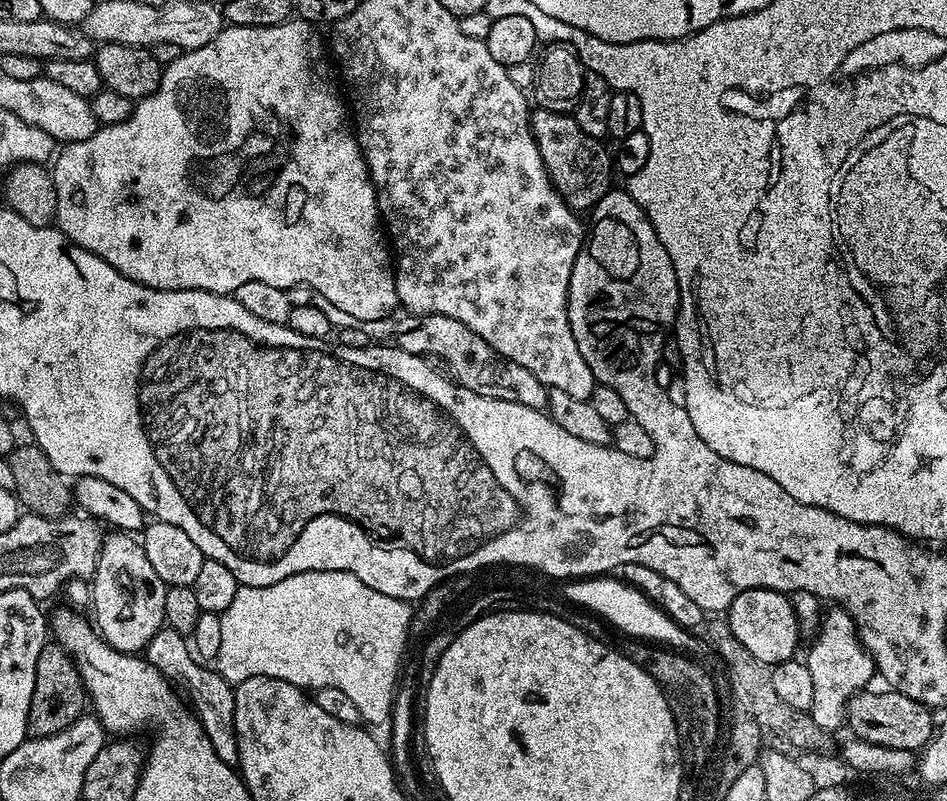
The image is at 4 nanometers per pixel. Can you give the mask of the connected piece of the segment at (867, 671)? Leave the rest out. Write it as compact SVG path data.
M832 606L823 613L819 629L815 633L814 641L808 648L806 663L810 670L810 679L814 685L814 702L812 703L812 717L818 726L825 728L830 734L835 728L845 723L848 714L848 702L853 696L865 691L868 684L877 675L876 663L871 654L864 651L860 642L860 635L856 633L856 623L843 607Z

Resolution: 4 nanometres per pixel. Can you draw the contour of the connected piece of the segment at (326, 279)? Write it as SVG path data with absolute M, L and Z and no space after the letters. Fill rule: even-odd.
M299 18L287 20L278 26L258 26L257 28L251 28L250 26L225 26L220 29L220 33L210 42L206 42L206 46L198 46L197 48L181 51L177 55L180 57L177 60L170 61L169 64L166 64L163 71L161 71L158 87L149 96L144 96L142 99L135 101L130 118L126 118L126 122L97 127L95 134L90 138L79 140L73 144L65 143L55 153L54 163L50 168L54 190L58 194L58 206L56 207L56 219L54 221L55 227L59 228L61 232L66 233L78 246L90 250L90 254L102 258L102 262L110 262L110 266L114 266L114 270L118 270L126 278L130 278L142 286L150 286L154 290L202 290L203 292L235 294L238 286L243 286L245 282L267 282L269 286L278 286L279 288L301 287L318 290L318 294L322 294L322 298L326 298L329 302L334 302L334 306L338 306L338 310L346 310L346 314L351 314L353 318L362 318L362 322L389 319L393 315L391 312L397 311L400 303L398 290L396 289L394 252L390 247L390 241L385 229L382 227L380 211L376 205L376 188L372 184L368 167L364 161L364 155L360 149L360 144L356 140L353 125L350 123L350 116L346 111L345 97L342 95L341 89L339 92L332 85L332 76L328 73L327 62L324 61L326 44L325 41L324 44L320 41L320 36L316 32L319 31L313 25L307 24L306 21Z

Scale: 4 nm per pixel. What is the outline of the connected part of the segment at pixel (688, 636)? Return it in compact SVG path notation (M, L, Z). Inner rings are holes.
M599 576L575 579L568 588L568 596L573 605L583 608L585 611L604 618L610 622L616 629L620 630L622 635L631 639L638 639L645 642L663 644L667 647L677 650L689 650L696 644L695 636L691 631L678 626L669 616L662 611L656 604L650 602L644 595L634 587L630 587L623 579L614 579L614 576Z

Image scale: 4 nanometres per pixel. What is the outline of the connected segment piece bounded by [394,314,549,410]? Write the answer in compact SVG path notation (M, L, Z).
M404 314L401 317L394 324L394 344L406 354L422 357L426 354L438 354L448 364L455 383L474 394L482 394L486 398L502 402L514 402L518 406L547 409L549 389L545 384L534 378L534 374L526 370L526 366L518 366L518 362L502 358L502 354L498 354L485 340L478 338L478 334L474 334L474 330L466 326L466 322L458 322L458 318L446 318L442 314Z

